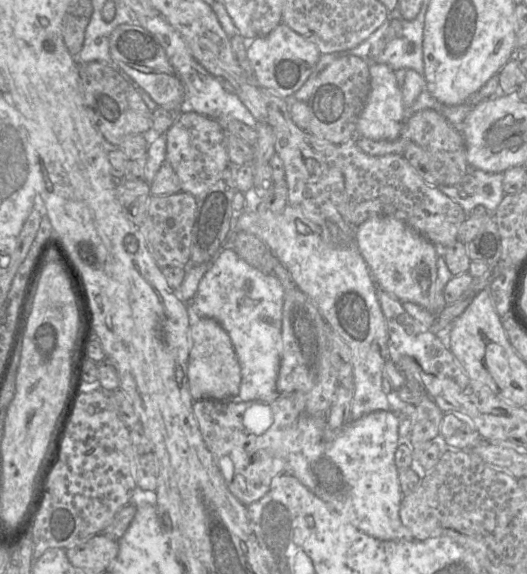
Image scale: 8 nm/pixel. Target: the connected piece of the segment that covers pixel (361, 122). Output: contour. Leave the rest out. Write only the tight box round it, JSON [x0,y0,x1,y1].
[356,64,404,141]

